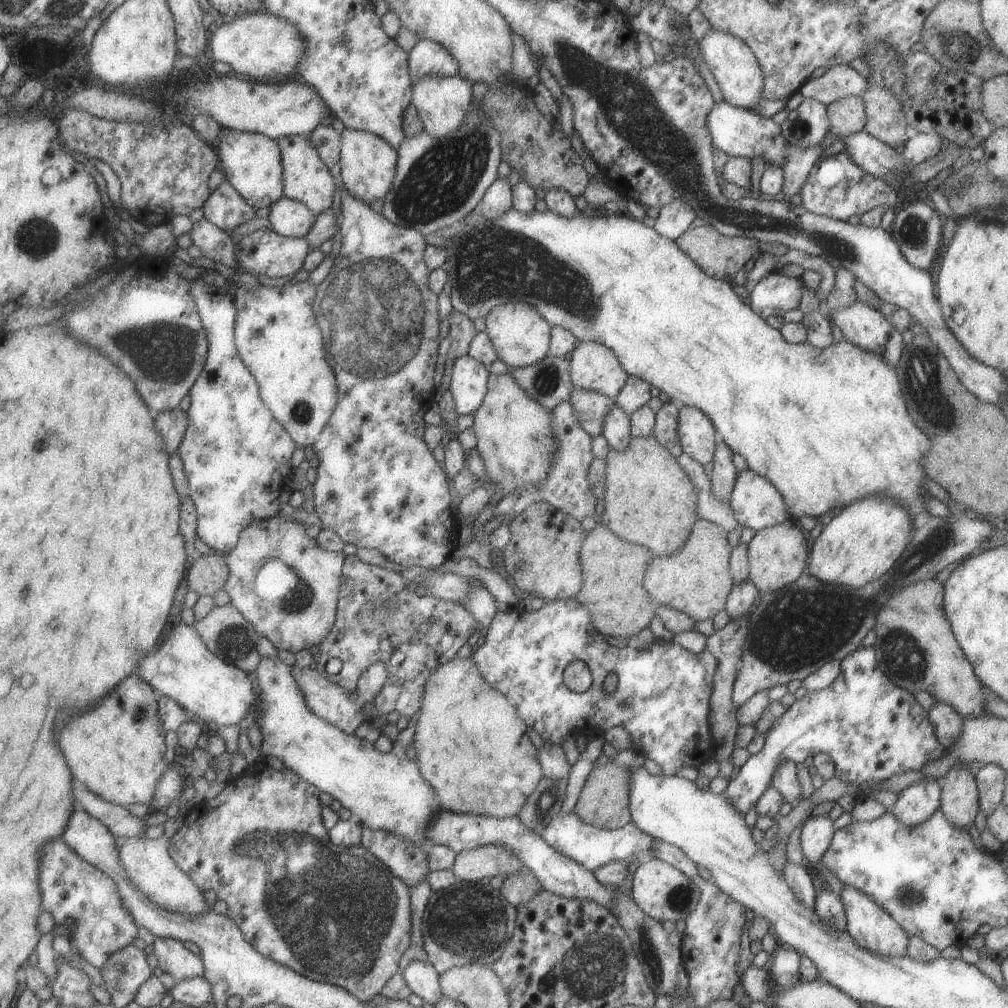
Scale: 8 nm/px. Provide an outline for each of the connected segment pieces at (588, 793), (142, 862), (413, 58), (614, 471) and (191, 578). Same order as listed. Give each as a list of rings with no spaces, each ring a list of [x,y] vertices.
[[[614,761],[591,769],[587,776],[587,784],[583,788],[575,813],[581,820],[595,828],[618,829],[631,822],[630,817],[630,772]]]
[[[163,833],[155,839],[145,837],[118,839],[119,858],[121,858],[131,882],[139,886],[139,890],[150,898],[155,904],[169,912],[181,912],[198,916],[209,912],[209,902],[205,900],[202,888],[175,862],[170,853],[171,841],[169,836]]]
[[[420,40],[410,52],[411,80],[417,82],[423,76],[457,76],[459,61],[451,52],[432,40]]]
[[[651,435],[643,438],[630,437],[630,446],[623,452],[617,452],[609,447],[604,460],[606,469],[602,516],[611,532],[617,536],[623,536],[623,540],[627,542],[635,542],[635,544],[643,544],[651,548],[653,556],[667,556],[667,554],[673,554],[677,548],[681,548],[681,544],[687,540],[691,527],[699,516],[695,506],[697,502],[695,488],[689,476],[679,466],[677,459],[671,456]]]
[[[215,553],[211,556],[200,555],[192,562],[187,573],[189,590],[200,596],[215,596],[220,590],[225,590],[230,579],[230,565],[224,554]]]

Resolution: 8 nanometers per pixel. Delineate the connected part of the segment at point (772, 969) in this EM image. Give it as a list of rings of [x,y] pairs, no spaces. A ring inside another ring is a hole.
[[[780,945],[771,953],[767,966],[767,972],[780,986],[795,986],[800,981],[798,968],[800,954],[790,948],[781,948]]]

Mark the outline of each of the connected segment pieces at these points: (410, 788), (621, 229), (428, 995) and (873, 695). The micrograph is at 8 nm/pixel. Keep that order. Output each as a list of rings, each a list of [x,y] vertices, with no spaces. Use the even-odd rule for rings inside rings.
[[[263,657],[256,677],[260,688],[256,722],[263,736],[259,747],[263,757],[283,760],[303,780],[337,799],[365,826],[399,834],[428,854],[434,844],[427,838],[427,830],[443,808],[437,792],[421,773],[418,761],[406,754],[407,747],[415,742],[419,714],[413,716],[409,728],[399,732],[393,752],[385,754],[375,743],[347,734],[311,712],[306,693],[295,680],[293,666],[278,657]]]
[[[515,207],[511,208],[503,218],[497,220],[487,220],[483,213],[475,210],[471,218],[467,217],[461,223],[460,231],[451,239],[446,248],[449,252],[447,260],[447,272],[449,274],[452,303],[455,311],[468,314],[471,320],[487,318],[489,313],[496,306],[509,304],[509,302],[525,302],[535,306],[539,312],[551,324],[563,326],[570,330],[580,341],[598,342],[610,348],[622,367],[630,376],[639,377],[647,381],[653,388],[665,392],[667,396],[678,405],[698,408],[703,414],[710,418],[711,424],[715,427],[718,437],[732,450],[740,454],[747,466],[755,474],[769,480],[775,490],[779,491],[783,502],[787,504],[789,517],[798,522],[801,516],[809,516],[819,520],[825,512],[833,511],[835,514],[842,508],[861,500],[864,496],[885,496],[895,500],[907,510],[907,516],[913,523],[916,516],[927,510],[924,501],[929,497],[929,491],[922,484],[927,476],[919,466],[919,458],[923,452],[927,452],[929,440],[925,434],[915,428],[911,422],[905,402],[901,396],[899,379],[894,368],[891,368],[881,356],[861,350],[858,346],[842,339],[840,342],[830,344],[825,348],[818,349],[809,343],[793,344],[783,340],[779,330],[771,327],[757,316],[750,305],[744,304],[742,298],[733,292],[733,287],[728,280],[719,280],[707,276],[687,254],[683,254],[676,242],[664,236],[659,236],[652,228],[644,227],[641,222],[627,218],[620,212],[617,214],[606,214],[605,212],[590,211],[588,209],[575,218],[563,218],[559,213],[551,212],[547,208],[546,212],[531,212],[523,214]]]
[[[414,960],[401,974],[413,993],[424,1001],[438,1005],[439,1000],[443,1000],[440,972],[429,960]]]
[[[859,646],[839,661],[839,674],[835,680],[818,691],[807,691],[779,717],[775,717],[763,746],[757,754],[750,755],[740,767],[738,774],[729,781],[724,790],[725,800],[741,814],[745,814],[759,800],[759,796],[771,786],[771,776],[783,762],[802,762],[804,755],[827,754],[834,764],[834,777],[861,784],[861,782],[881,782],[893,774],[907,770],[921,770],[928,761],[941,759],[946,753],[935,736],[927,712],[917,704],[912,693],[895,686],[879,670],[875,650],[872,646]]]

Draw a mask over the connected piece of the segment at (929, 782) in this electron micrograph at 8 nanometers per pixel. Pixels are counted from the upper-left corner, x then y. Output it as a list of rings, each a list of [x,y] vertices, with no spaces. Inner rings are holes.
[[[931,777],[919,780],[898,791],[896,801],[888,811],[899,824],[917,826],[931,818],[940,808],[940,781]]]

